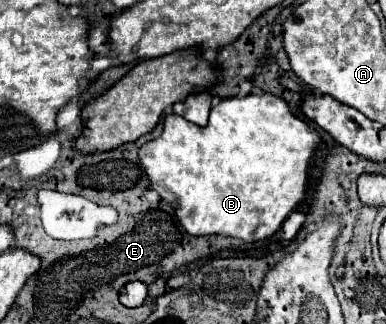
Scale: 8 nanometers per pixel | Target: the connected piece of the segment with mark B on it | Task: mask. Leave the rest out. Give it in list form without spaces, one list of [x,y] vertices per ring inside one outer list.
[[[246,95],[246,97],[230,97],[230,99],[222,99],[220,103],[216,103],[210,111],[210,121],[206,127],[198,127],[190,121],[186,121],[184,117],[172,113],[172,115],[166,115],[164,119],[164,131],[158,139],[152,139],[148,143],[144,143],[140,147],[140,165],[144,167],[148,179],[150,179],[150,187],[154,191],[160,193],[160,197],[164,201],[168,201],[174,211],[176,211],[176,217],[178,221],[184,225],[184,229],[190,233],[190,235],[228,235],[228,237],[236,237],[236,239],[242,239],[242,241],[260,241],[260,239],[268,239],[272,237],[280,225],[284,223],[284,219],[288,217],[288,213],[298,207],[304,197],[306,197],[306,189],[308,189],[308,173],[310,173],[310,167],[314,163],[314,153],[320,145],[320,135],[314,127],[310,127],[304,119],[296,117],[292,111],[290,111],[290,105],[276,97],[276,95]]]

